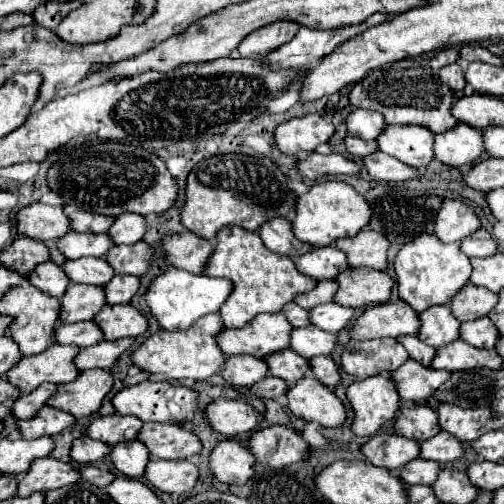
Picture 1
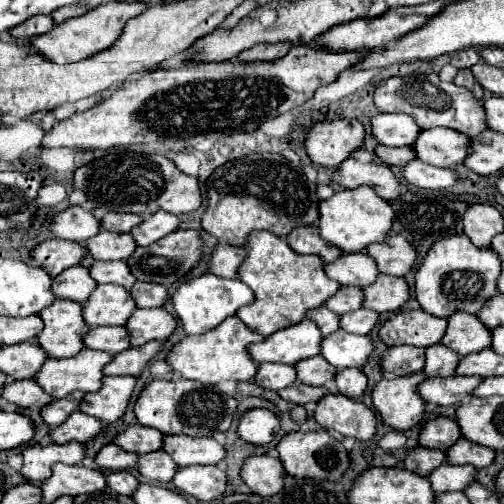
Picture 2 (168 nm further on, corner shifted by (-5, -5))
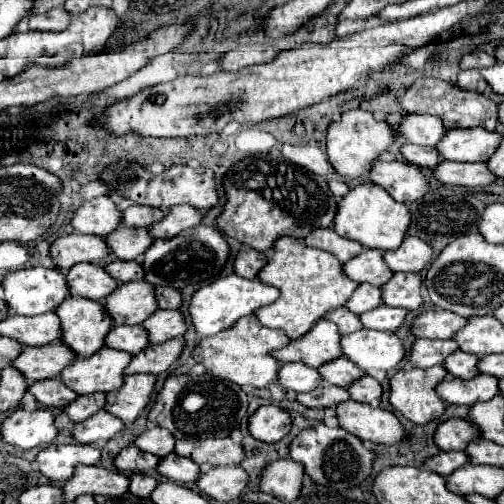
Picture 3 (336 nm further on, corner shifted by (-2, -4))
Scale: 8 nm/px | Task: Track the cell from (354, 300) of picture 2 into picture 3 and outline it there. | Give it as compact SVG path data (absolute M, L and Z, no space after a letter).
M359 284L353 296L345 302L345 308L359 316L361 312L377 308L377 304L381 304L381 290L369 284Z

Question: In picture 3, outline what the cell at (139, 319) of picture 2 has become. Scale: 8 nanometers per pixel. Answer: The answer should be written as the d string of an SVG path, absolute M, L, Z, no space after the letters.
M155 310L141 326L147 330L147 338L153 344L167 342L185 332L185 320L179 310Z

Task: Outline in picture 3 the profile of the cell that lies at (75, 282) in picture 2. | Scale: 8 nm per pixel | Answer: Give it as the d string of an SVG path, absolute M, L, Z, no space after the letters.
M77 264L67 274L69 292L89 298L89 300L103 300L105 294L111 294L117 288L117 282L105 274L105 268L99 264Z

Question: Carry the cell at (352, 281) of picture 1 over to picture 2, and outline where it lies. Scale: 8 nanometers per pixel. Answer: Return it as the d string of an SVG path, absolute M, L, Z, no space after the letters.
M380 275L376 283L364 287L364 307L378 313L392 313L410 299L410 287L404 277Z

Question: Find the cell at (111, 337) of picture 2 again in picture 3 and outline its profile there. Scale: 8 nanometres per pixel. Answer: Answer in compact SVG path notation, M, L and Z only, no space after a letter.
M113 326L105 336L105 346L129 354L141 352L149 344L143 326Z

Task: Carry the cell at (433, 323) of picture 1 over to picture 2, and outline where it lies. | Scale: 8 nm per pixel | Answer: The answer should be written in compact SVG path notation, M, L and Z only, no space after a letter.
M456 311L448 317L448 329L442 345L454 349L460 357L464 357L488 349L492 345L492 331L484 327L476 315Z

